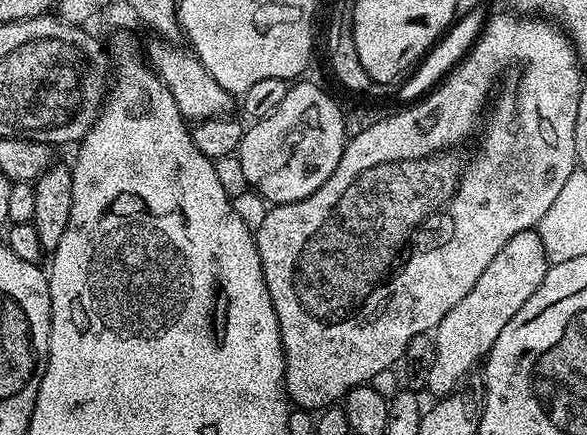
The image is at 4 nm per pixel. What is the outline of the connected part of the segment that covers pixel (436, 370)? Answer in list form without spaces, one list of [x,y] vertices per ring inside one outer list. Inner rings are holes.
[[[537,230],[521,232],[516,234],[516,238],[508,241],[504,250],[500,250],[500,254],[496,254],[496,258],[492,258],[492,262],[488,262],[488,270],[484,270],[484,274],[480,274],[476,286],[472,286],[472,290],[468,290],[468,294],[464,294],[464,298],[460,298],[460,302],[456,302],[456,306],[452,306],[452,310],[448,310],[448,314],[444,314],[444,318],[434,329],[432,333],[434,357],[432,366],[428,370],[428,382],[425,387],[427,393],[431,392],[434,398],[445,398],[454,395],[463,387],[462,379],[477,364],[479,367],[485,361],[496,338],[500,338],[500,330],[504,330],[504,326],[508,326],[508,322],[512,322],[516,310],[520,310],[520,306],[524,306],[524,302],[528,302],[528,298],[532,298],[532,294],[536,294],[540,282],[544,282],[547,267],[544,242],[540,240]]]

